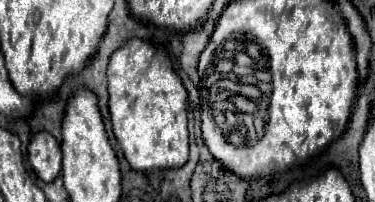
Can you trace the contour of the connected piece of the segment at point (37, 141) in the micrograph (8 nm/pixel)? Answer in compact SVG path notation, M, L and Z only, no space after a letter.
M48 132L34 134L28 146L28 162L38 178L42 178L44 182L52 182L62 170L60 142Z

